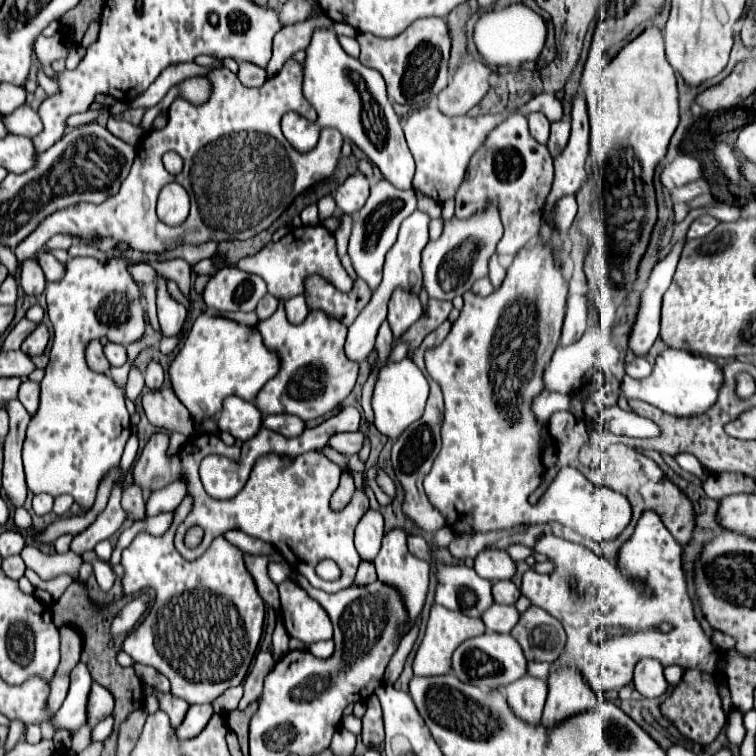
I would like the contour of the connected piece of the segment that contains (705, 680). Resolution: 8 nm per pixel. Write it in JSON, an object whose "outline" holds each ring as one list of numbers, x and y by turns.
{"outline":[[686,670,684,680,674,688,672,696,662,704,662,714,674,722,674,726,694,742,710,744,726,724,726,714,722,708,722,696,716,678,708,672]]}

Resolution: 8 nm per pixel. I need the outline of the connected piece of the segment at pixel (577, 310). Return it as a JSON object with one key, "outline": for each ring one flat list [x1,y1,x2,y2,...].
{"outline":[[572,294,568,298,568,312,564,318,564,326,562,326,562,338,560,344,572,344,576,340,580,340,580,336,584,334,584,324,586,324,586,296,582,294]]}

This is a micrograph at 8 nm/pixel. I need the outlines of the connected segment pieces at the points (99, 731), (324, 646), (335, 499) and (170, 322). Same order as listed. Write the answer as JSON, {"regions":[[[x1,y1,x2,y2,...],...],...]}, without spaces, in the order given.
{"regions":[[[112,716,106,717,103,721,99,722,92,730,92,741,103,742,107,739,113,731,114,719]],[[328,640,328,642,318,642,318,644,312,644,308,650,310,650,316,658,328,658,328,656,332,654,332,650,334,650,334,642,332,642,332,640]],[[342,474,338,490,332,494,330,508,332,508,332,510,342,510,342,508,346,508,348,502,352,500,352,494,354,494,354,480,352,480,350,474]],[[156,278,156,304,158,304,158,320,164,336,176,336,186,320,186,306,174,300,166,288,166,278]]]}

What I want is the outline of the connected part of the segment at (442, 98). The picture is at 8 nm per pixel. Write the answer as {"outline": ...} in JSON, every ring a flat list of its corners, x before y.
{"outline":[[470,62,456,70,452,82,440,92,438,104,446,116,460,116,474,108,490,90,490,66,484,62]]}

